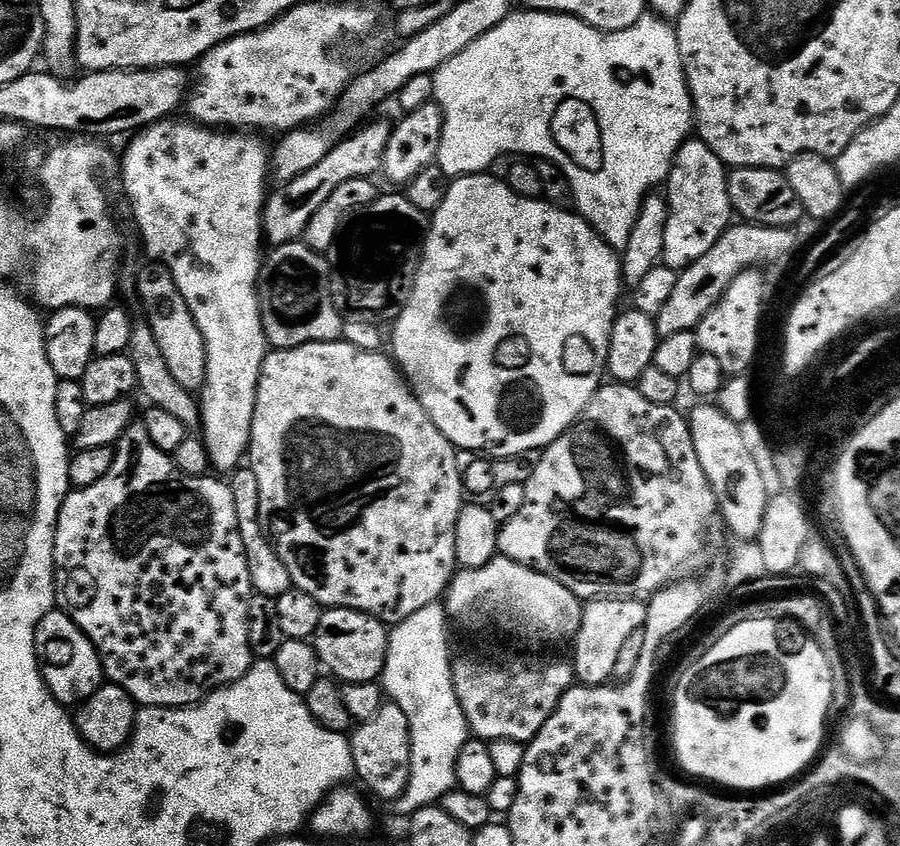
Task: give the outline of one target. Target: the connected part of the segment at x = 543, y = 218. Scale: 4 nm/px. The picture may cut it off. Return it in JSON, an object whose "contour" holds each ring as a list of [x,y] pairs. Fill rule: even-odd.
{"contour":[[[489,174],[457,176],[448,185],[442,206],[431,213],[430,223],[424,237],[424,254],[420,258],[420,268],[408,303],[394,321],[392,336],[390,332],[391,355],[403,377],[408,381],[420,405],[430,414],[434,426],[456,447],[473,454],[483,454],[500,462],[508,462],[512,456],[533,454],[553,444],[567,428],[579,420],[594,394],[602,387],[608,363],[608,347],[612,337],[612,321],[618,315],[616,303],[620,300],[622,277],[620,274],[621,257],[617,249],[611,248],[595,230],[586,223],[584,217],[567,207],[557,206],[541,198],[531,200],[514,194],[503,180],[496,180]]]}

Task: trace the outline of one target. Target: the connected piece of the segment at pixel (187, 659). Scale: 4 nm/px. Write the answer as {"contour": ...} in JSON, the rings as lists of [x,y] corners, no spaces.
{"contour":[[[133,422],[130,426],[126,426],[126,430],[116,439],[114,445],[114,462],[110,466],[110,470],[106,473],[106,478],[101,478],[99,482],[94,482],[94,486],[89,488],[78,488],[69,491],[64,505],[60,511],[60,517],[56,523],[56,537],[54,538],[54,562],[56,563],[56,602],[59,611],[65,612],[69,618],[74,621],[79,628],[88,635],[90,642],[95,646],[96,651],[100,653],[100,665],[104,668],[105,677],[111,683],[117,684],[122,690],[126,690],[126,694],[130,694],[130,698],[135,700],[137,705],[146,708],[185,708],[187,704],[199,704],[209,692],[216,691],[217,688],[225,688],[228,684],[238,682],[238,678],[245,676],[251,670],[254,657],[250,650],[250,634],[246,630],[246,622],[250,614],[250,602],[254,595],[252,587],[252,579],[250,578],[250,570],[248,569],[248,559],[246,558],[246,550],[242,546],[242,534],[238,530],[238,510],[234,510],[234,494],[231,487],[227,483],[224,484],[212,474],[202,476],[188,476],[182,470],[176,468],[173,457],[167,452],[158,450],[158,446],[154,446],[154,442],[150,442],[150,434],[146,434],[146,426],[142,422]]]}

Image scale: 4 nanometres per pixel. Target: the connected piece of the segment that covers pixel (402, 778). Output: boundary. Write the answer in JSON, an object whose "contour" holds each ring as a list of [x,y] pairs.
{"contour":[[[386,702],[374,714],[374,718],[365,724],[356,724],[350,736],[352,761],[356,767],[355,775],[380,800],[395,802],[404,795],[406,786],[410,782],[410,754],[412,753],[412,722],[409,713],[403,712],[398,705]]]}

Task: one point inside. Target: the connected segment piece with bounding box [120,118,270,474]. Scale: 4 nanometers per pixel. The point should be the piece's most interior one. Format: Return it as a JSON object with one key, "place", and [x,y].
{"place":[197,194]}

